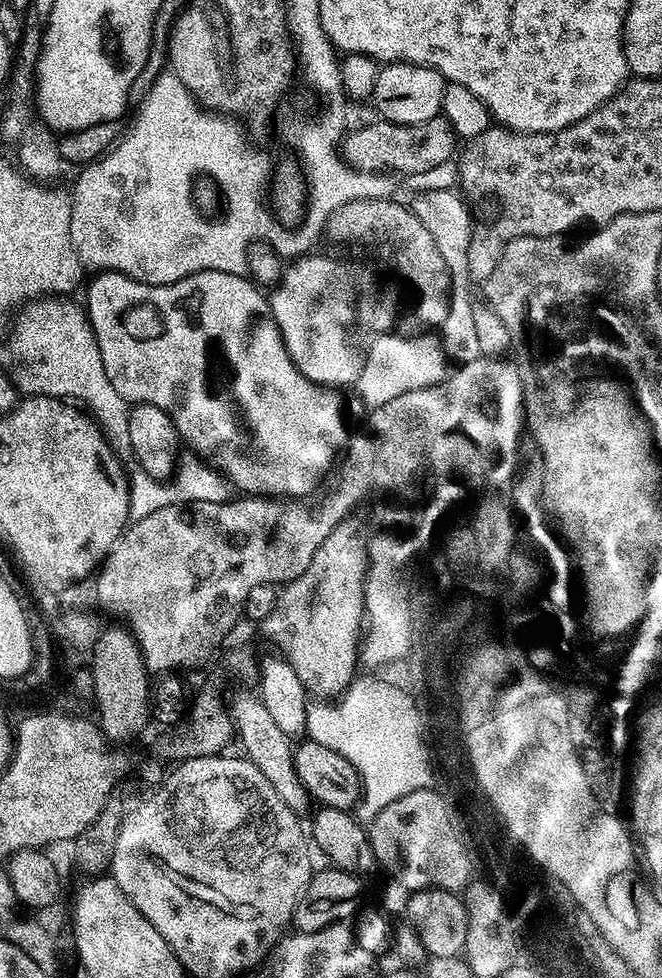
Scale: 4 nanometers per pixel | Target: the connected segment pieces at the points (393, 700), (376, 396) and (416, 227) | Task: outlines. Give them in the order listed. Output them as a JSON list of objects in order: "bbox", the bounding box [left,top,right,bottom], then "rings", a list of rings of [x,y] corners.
[{"bbox":[306,674,428,822],"rings":[[[361,674],[339,698],[331,702],[320,698],[309,703],[306,736],[326,746],[326,750],[342,754],[360,775],[362,795],[358,816],[361,821],[371,822],[381,810],[390,806],[390,802],[414,790],[422,790],[420,784],[428,780],[424,752],[420,752],[420,736],[416,736],[412,700],[400,696],[396,688],[365,679]]]},{"bbox":[354,334,450,409],"rings":[[[387,334],[377,337],[369,348],[364,369],[354,383],[369,409],[398,398],[410,390],[434,386],[442,382],[450,371],[450,361],[445,356],[441,338],[436,334],[412,334],[416,336],[394,336]]]},{"bbox":[325,198,454,330],"rings":[[[370,198],[351,200],[340,206],[327,220],[325,237],[336,244],[365,244],[376,251],[384,264],[389,264],[406,283],[416,297],[412,300],[412,313],[408,320],[416,330],[436,330],[446,321],[454,289],[454,277],[447,262],[434,242],[434,234],[422,226],[407,203],[399,204],[396,198]]]}]

